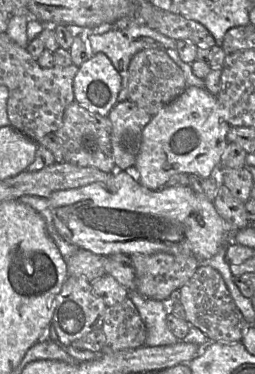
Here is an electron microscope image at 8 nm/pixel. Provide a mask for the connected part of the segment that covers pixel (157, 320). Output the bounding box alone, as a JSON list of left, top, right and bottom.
[127,290,180,346]

